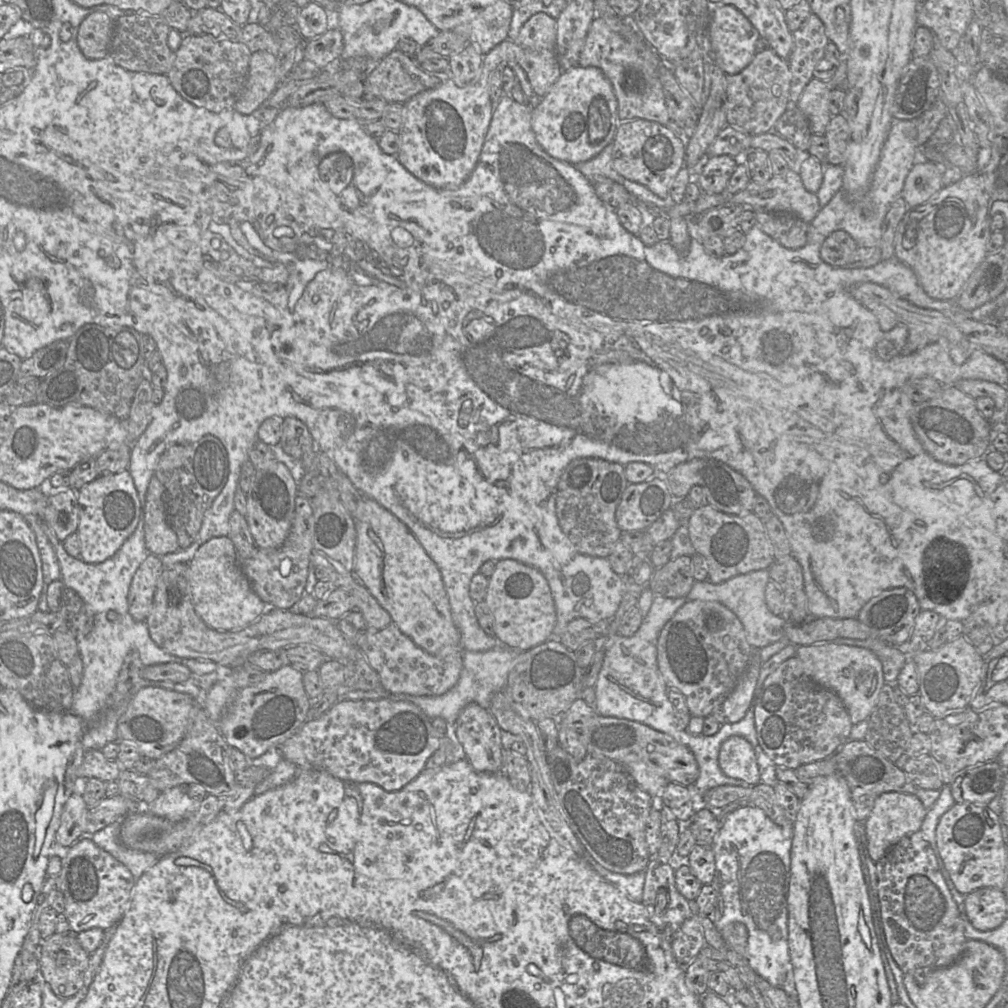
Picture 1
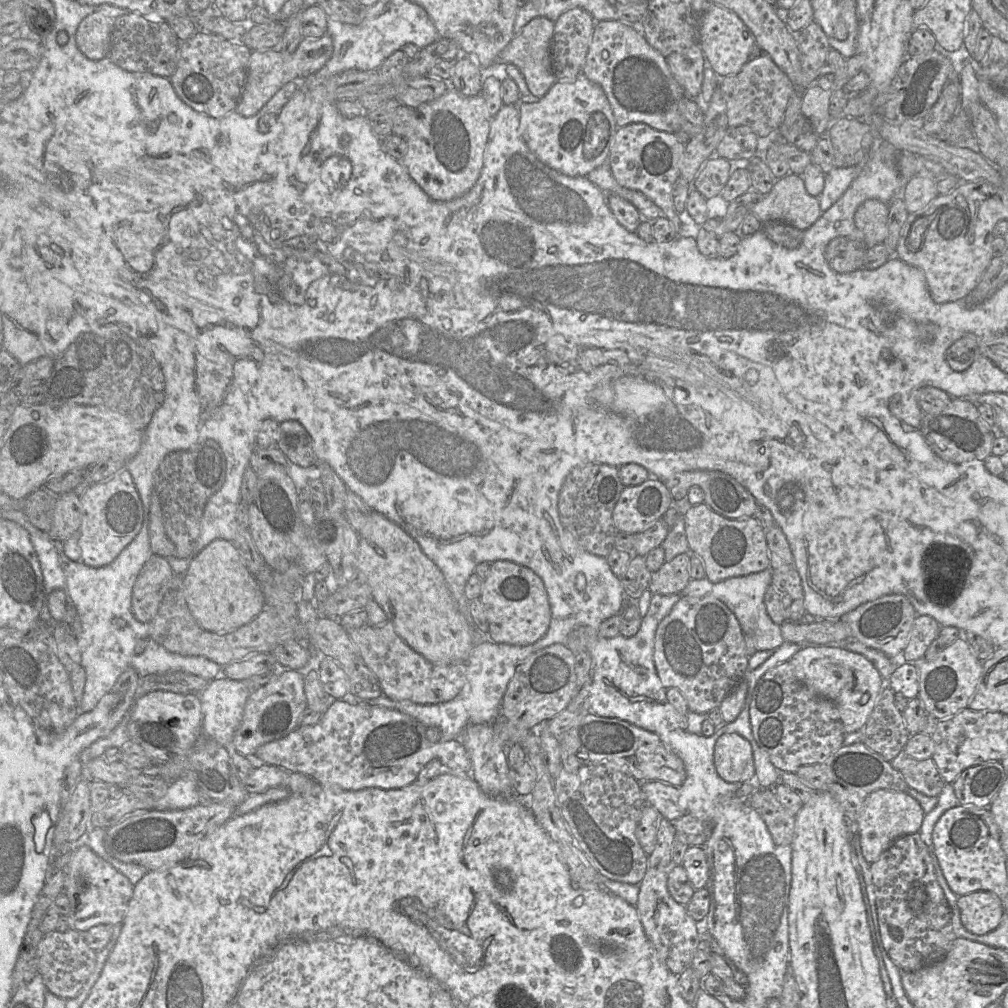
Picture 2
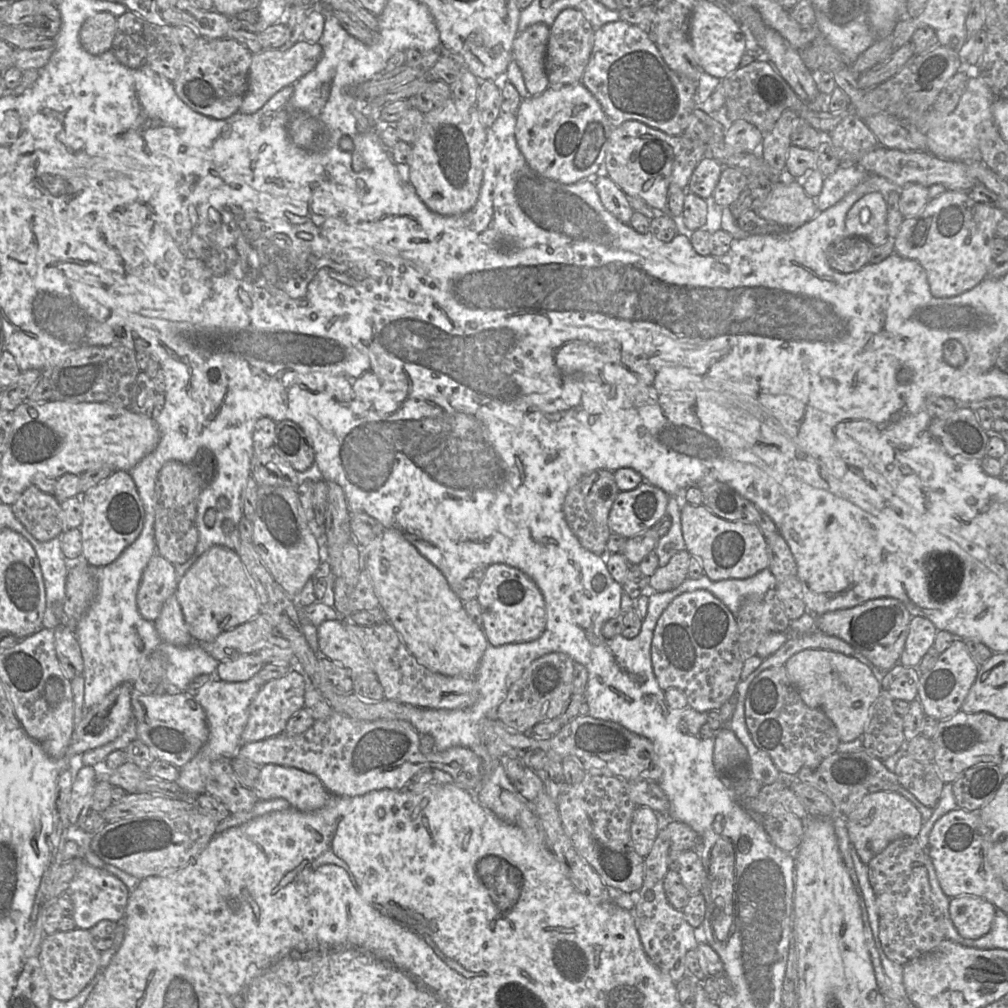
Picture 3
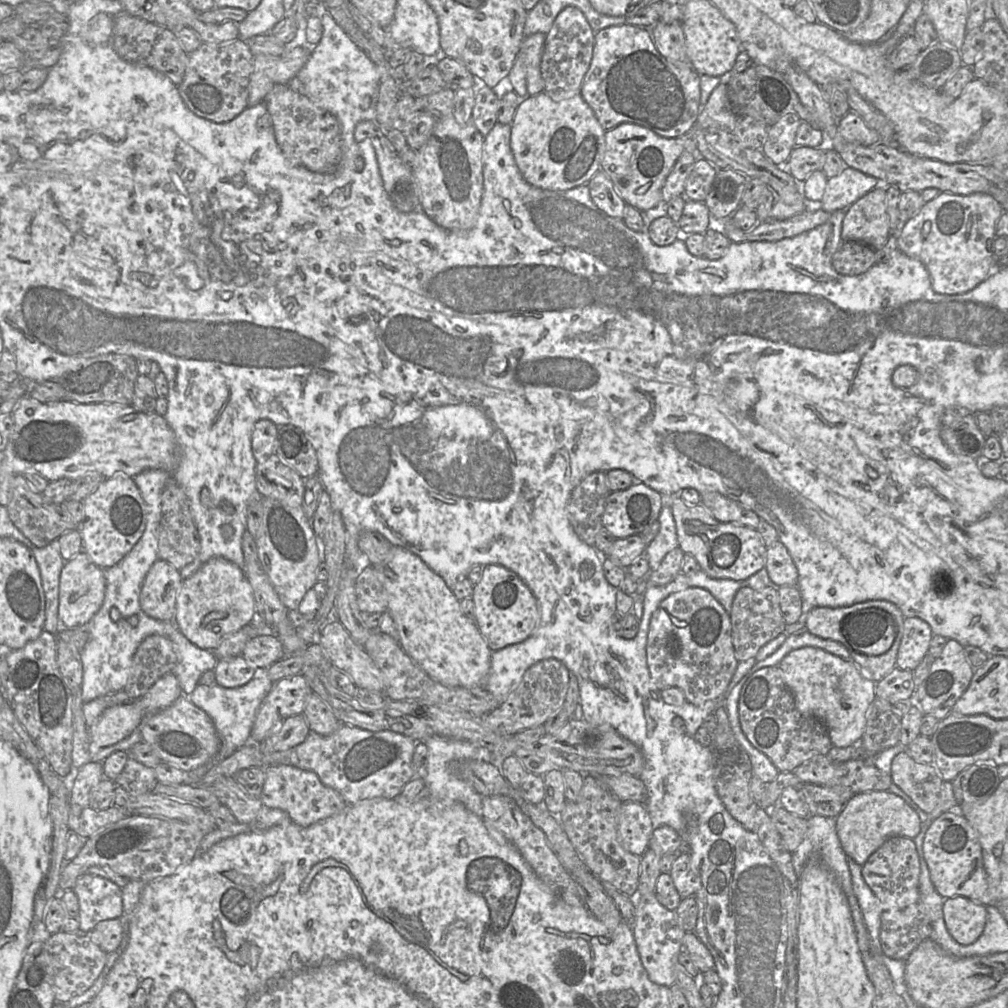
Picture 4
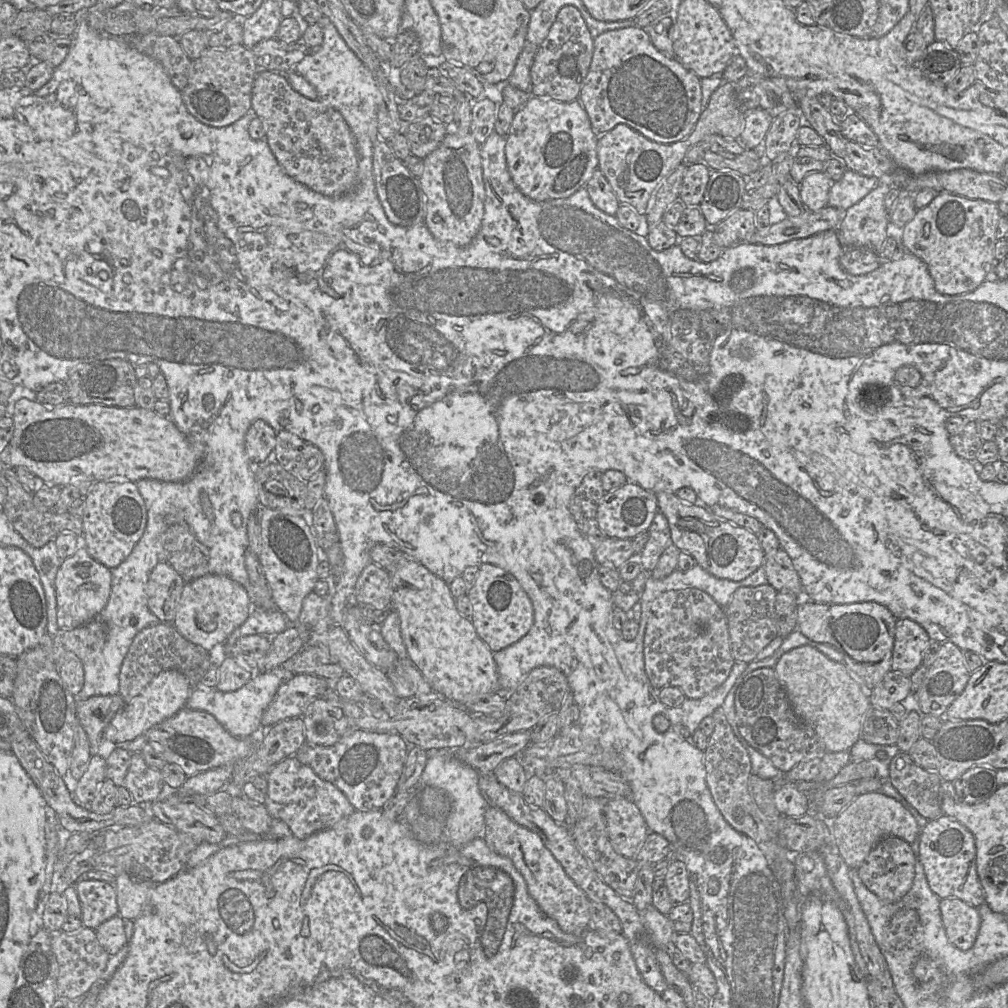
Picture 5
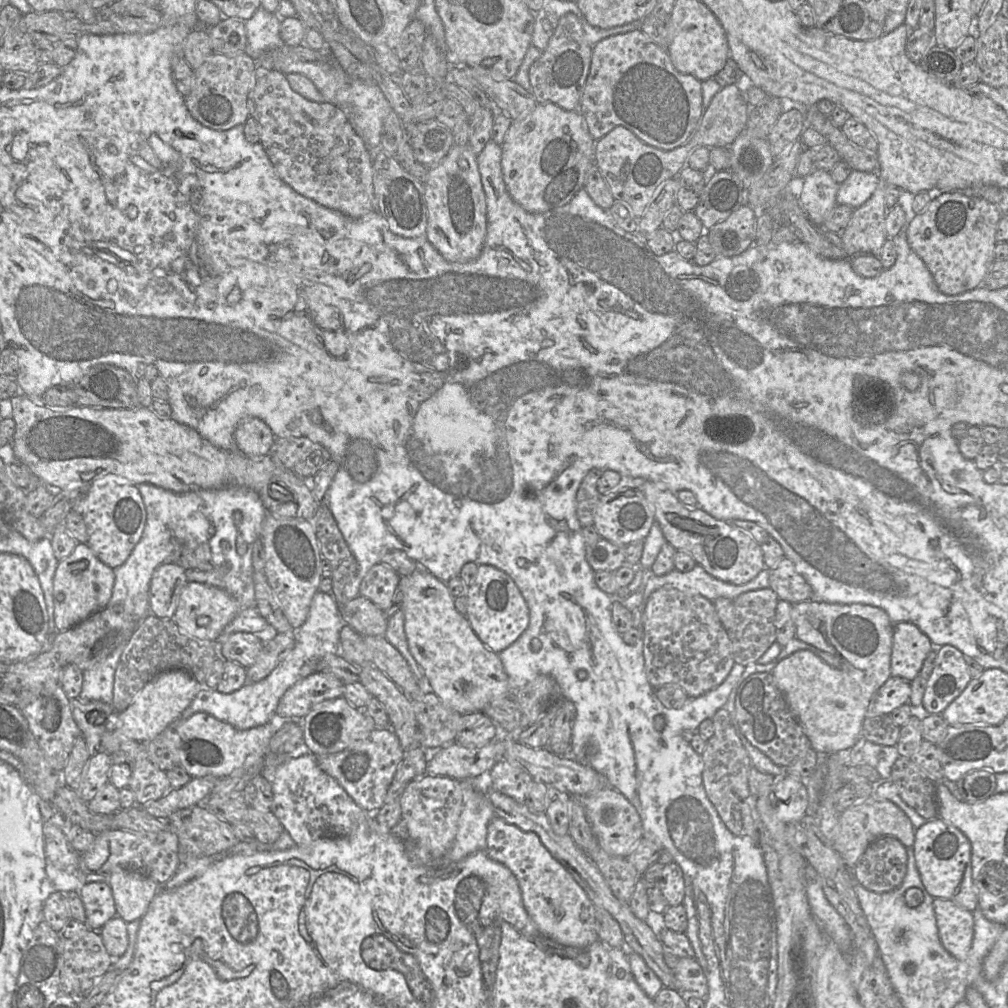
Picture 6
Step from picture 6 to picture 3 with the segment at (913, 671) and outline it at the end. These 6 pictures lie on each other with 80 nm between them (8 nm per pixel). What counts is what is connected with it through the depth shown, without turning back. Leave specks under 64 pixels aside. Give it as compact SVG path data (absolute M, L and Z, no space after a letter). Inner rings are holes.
M912 615L899 663L905 667L917 667L934 644L937 631L935 624L928 618Z

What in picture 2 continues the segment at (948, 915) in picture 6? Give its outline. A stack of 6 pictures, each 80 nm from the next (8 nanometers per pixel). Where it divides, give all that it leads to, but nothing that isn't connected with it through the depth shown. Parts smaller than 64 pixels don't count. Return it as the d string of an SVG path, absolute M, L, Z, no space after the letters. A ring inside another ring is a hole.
M976 891L958 896L957 907L964 928L976 935L995 930L1005 913L1003 901L989 891Z

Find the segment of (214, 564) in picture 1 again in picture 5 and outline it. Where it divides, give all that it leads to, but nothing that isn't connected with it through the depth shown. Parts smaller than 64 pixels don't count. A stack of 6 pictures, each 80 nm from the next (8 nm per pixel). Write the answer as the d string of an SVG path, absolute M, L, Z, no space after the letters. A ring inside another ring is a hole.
M206 574L184 584L172 624L187 640L209 652L244 623L251 609L252 602L244 586L224 575Z

